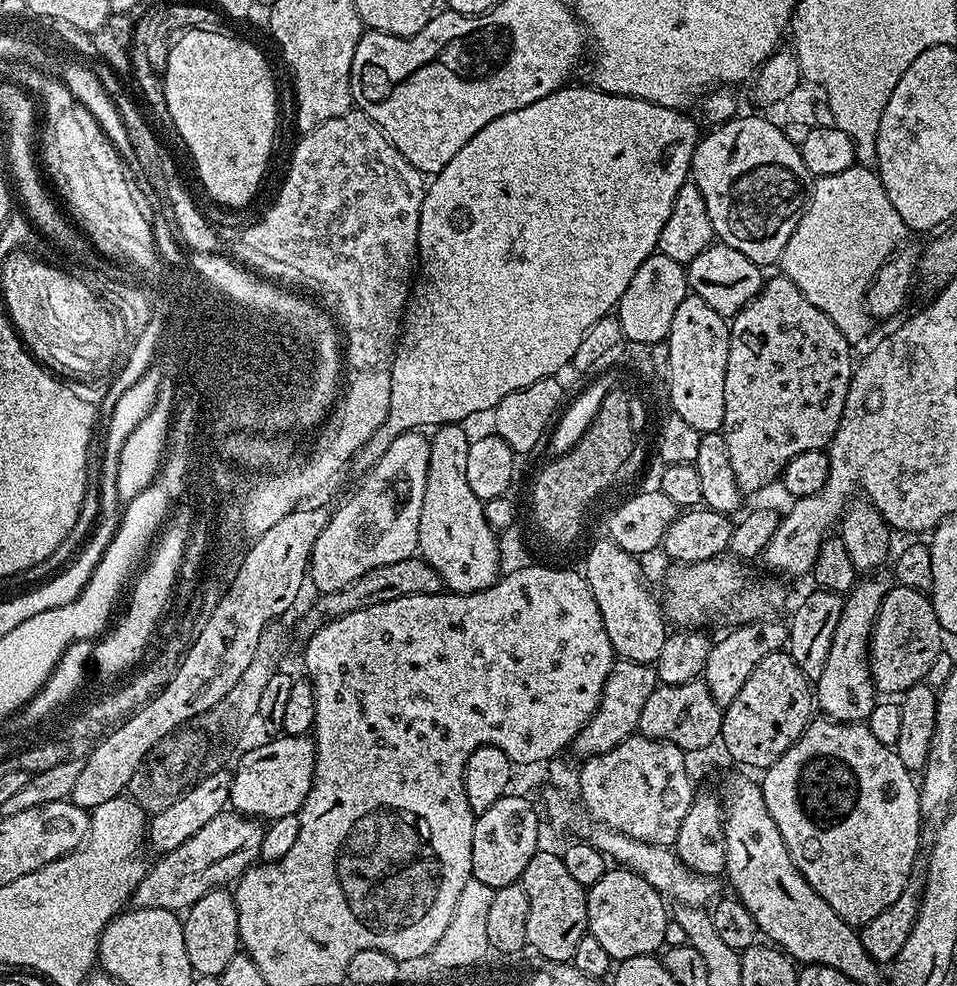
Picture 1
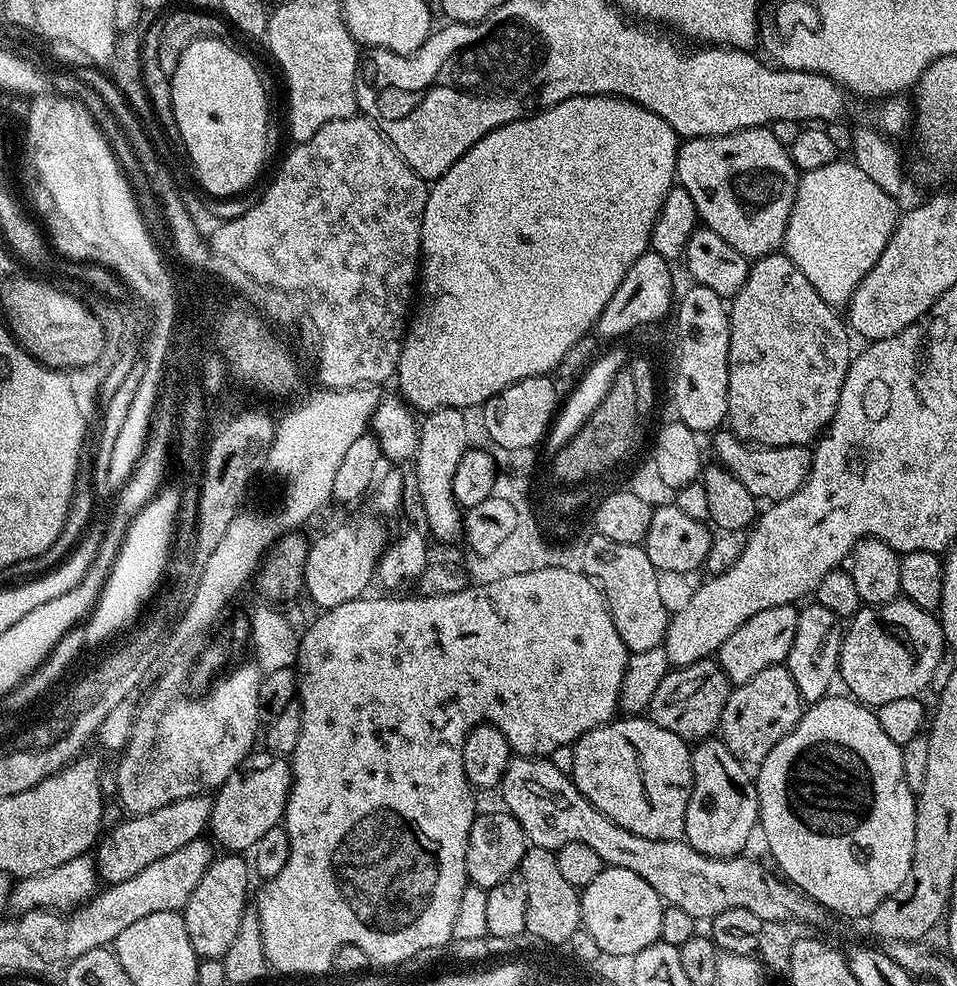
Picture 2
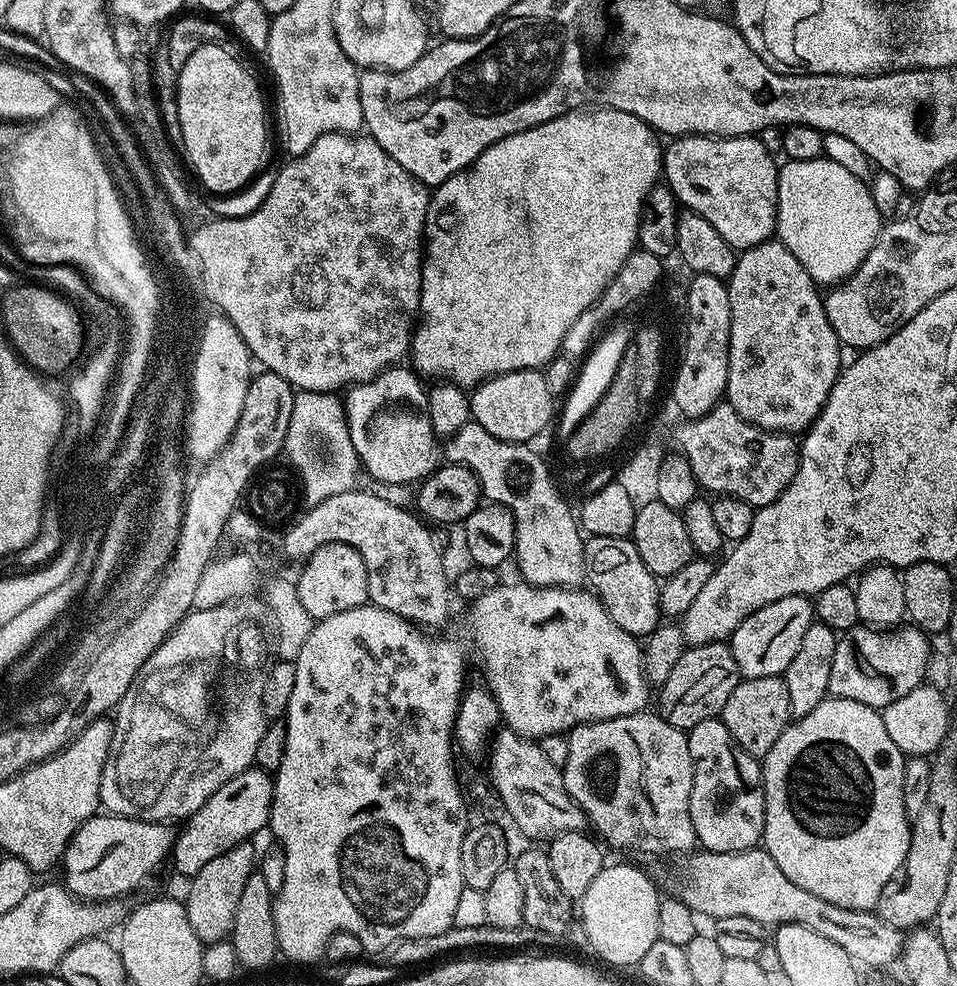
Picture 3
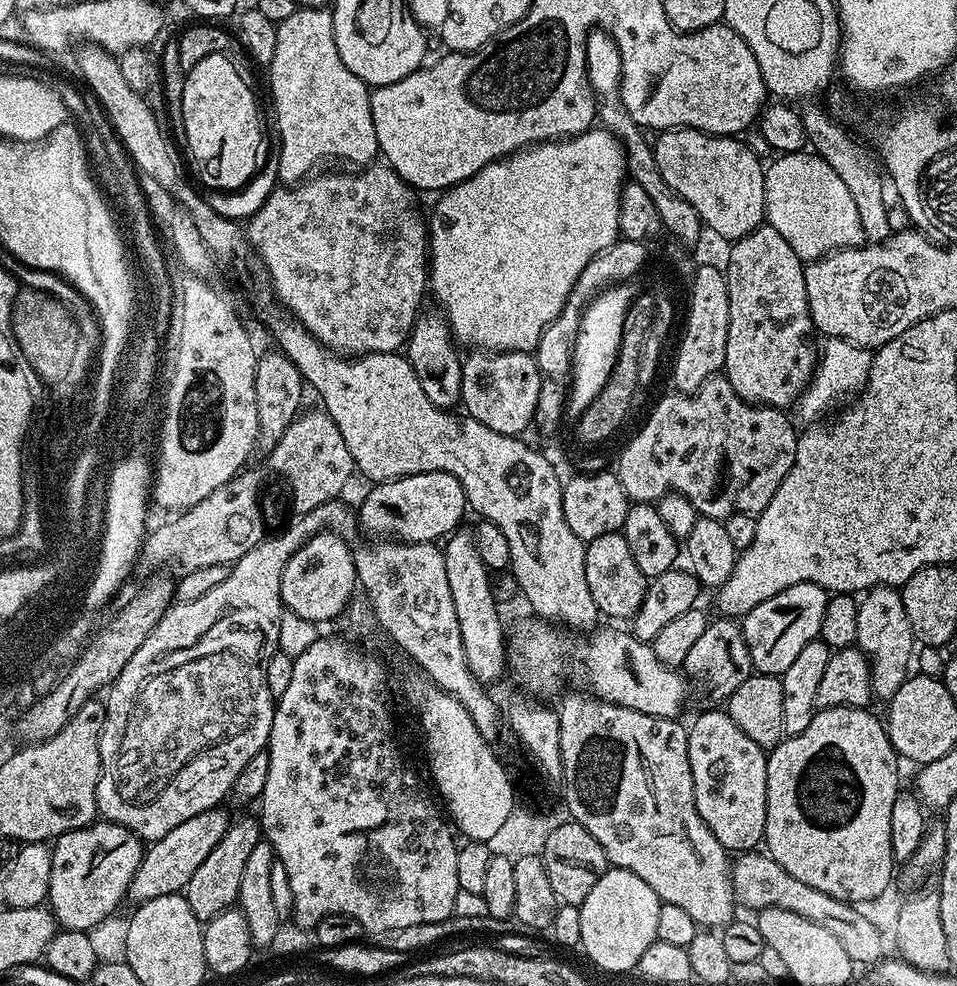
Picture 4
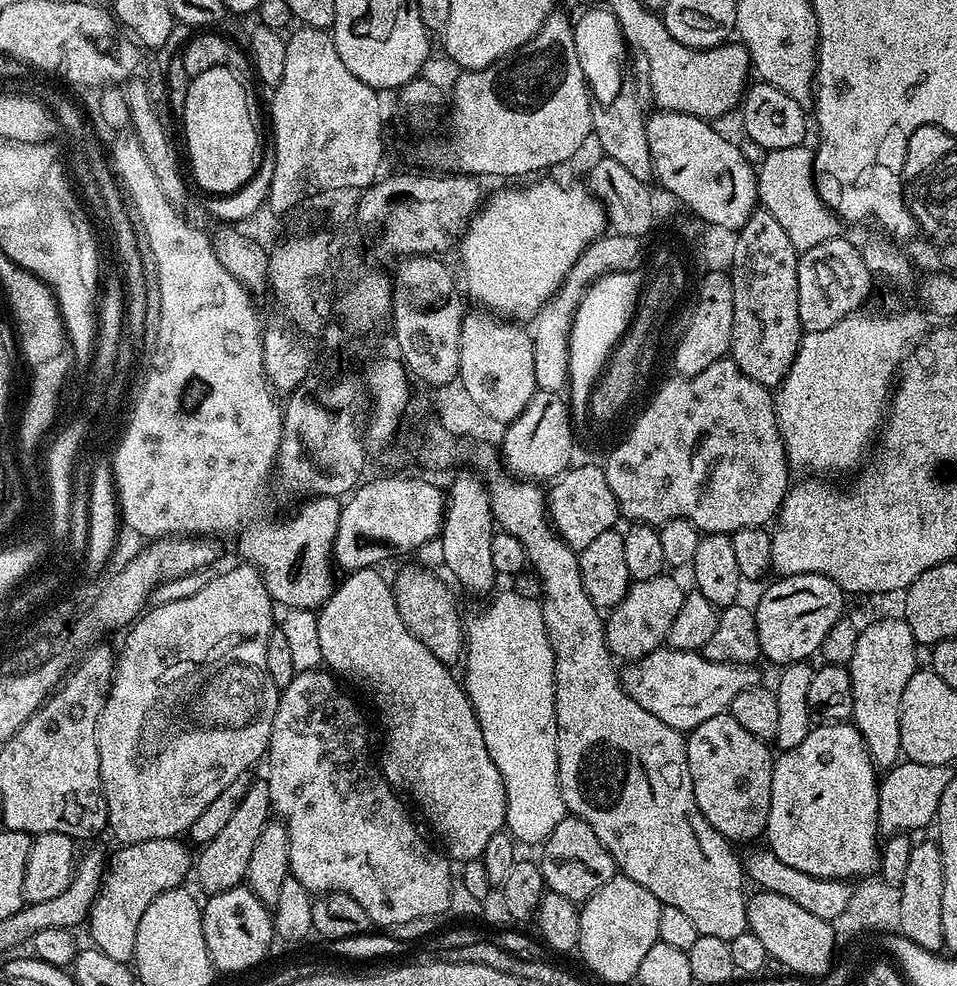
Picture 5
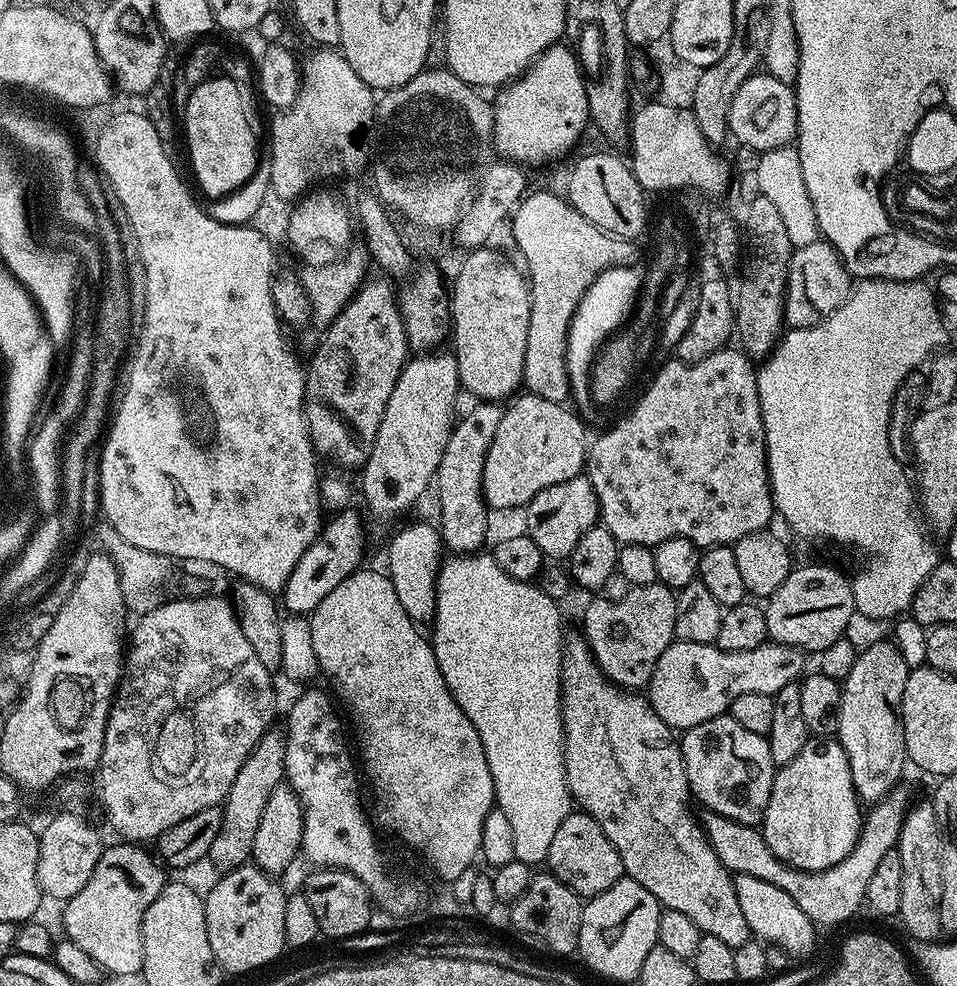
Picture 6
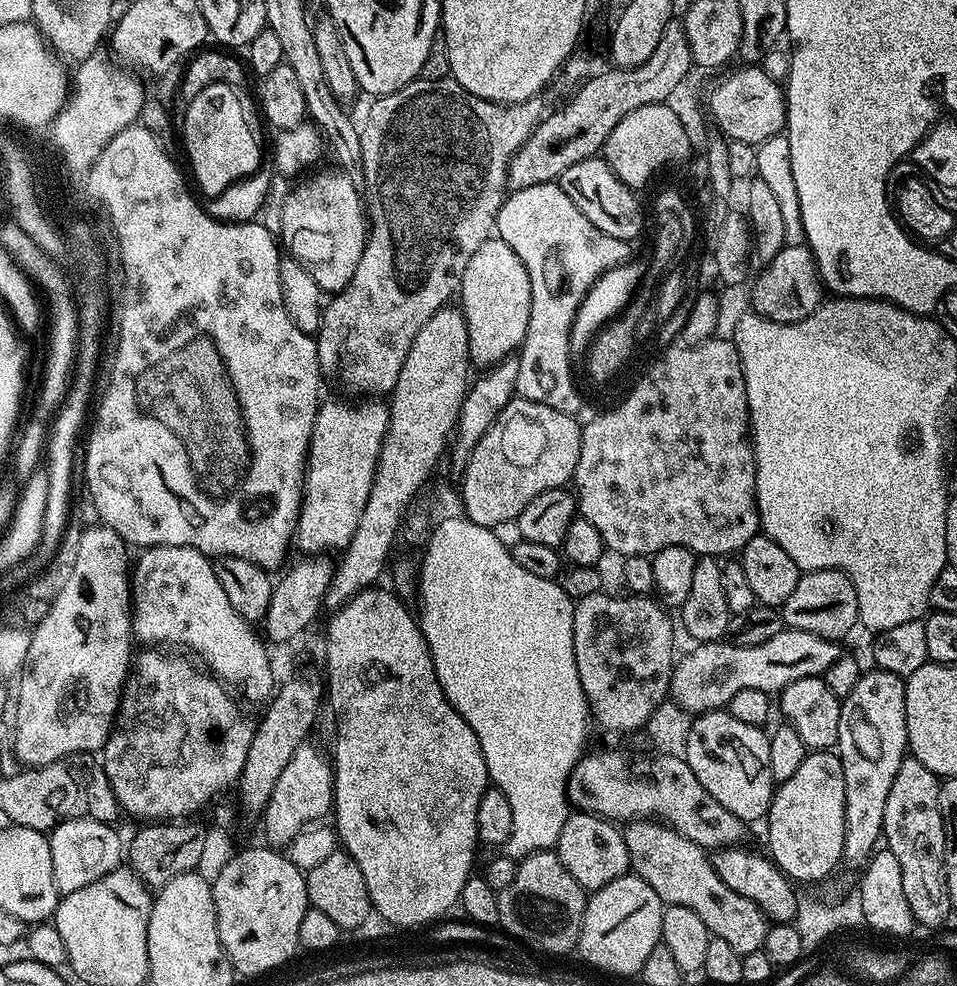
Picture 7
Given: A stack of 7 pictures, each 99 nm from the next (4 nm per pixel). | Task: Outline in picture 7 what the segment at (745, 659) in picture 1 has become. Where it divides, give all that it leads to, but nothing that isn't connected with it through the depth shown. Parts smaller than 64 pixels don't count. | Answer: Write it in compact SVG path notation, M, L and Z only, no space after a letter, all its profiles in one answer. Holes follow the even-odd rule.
M838 568L803 573L798 586L794 586L794 594L786 598L782 609L782 620L787 627L806 630L837 642L843 641L850 626L854 626L859 619L856 588L851 578Z

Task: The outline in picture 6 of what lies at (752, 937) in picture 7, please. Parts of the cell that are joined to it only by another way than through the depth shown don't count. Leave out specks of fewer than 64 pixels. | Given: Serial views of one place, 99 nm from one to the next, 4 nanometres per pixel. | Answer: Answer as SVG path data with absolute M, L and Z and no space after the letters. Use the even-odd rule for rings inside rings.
M569 635L564 641L564 657L560 671L560 705L564 719L564 769L566 770L568 793L572 795L573 801L583 811L594 818L594 822L598 822L598 826L602 826L602 834L606 834L606 838L610 838L610 842L614 842L614 850L618 850L618 854L622 858L624 876L627 879L638 882L638 886L646 886L646 890L650 890L650 894L654 894L654 898L658 898L658 902L664 908L678 910L682 914L686 914L686 918L690 918L690 922L694 922L694 926L698 926L703 935L722 938L722 942L726 942L726 946L731 948L742 946L742 942L746 942L750 938L750 933L746 926L746 917L742 915L742 909L738 907L738 898L732 885L734 876L722 866L722 862L718 862L718 854L714 854L697 813L695 811L692 813L694 804L688 791L688 775L677 733L669 728L666 722L662 722L662 718L658 718L658 714L643 695L619 688L613 680L606 678L606 674L598 666L598 662L583 635L571 636Z

